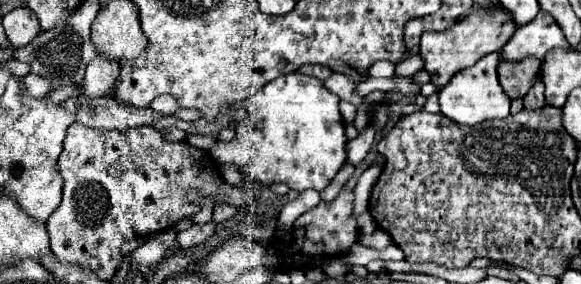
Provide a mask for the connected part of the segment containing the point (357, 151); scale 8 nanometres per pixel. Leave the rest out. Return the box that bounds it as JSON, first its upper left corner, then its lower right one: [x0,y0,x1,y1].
[346,120,376,164]

